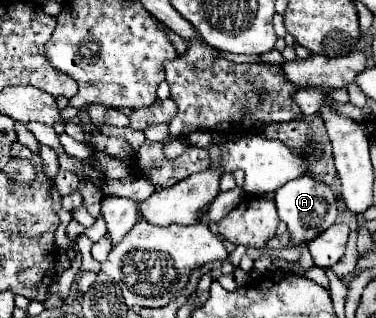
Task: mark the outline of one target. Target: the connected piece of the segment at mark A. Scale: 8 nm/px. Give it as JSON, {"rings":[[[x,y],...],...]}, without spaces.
{"rings":[[[300,176],[294,182],[288,182],[284,186],[280,186],[280,190],[274,192],[274,202],[276,202],[276,210],[280,220],[288,226],[290,232],[290,246],[298,246],[298,244],[308,244],[312,238],[316,238],[316,234],[322,234],[326,228],[330,228],[336,220],[338,208],[336,208],[336,196],[334,192],[310,178],[310,176]]]}

